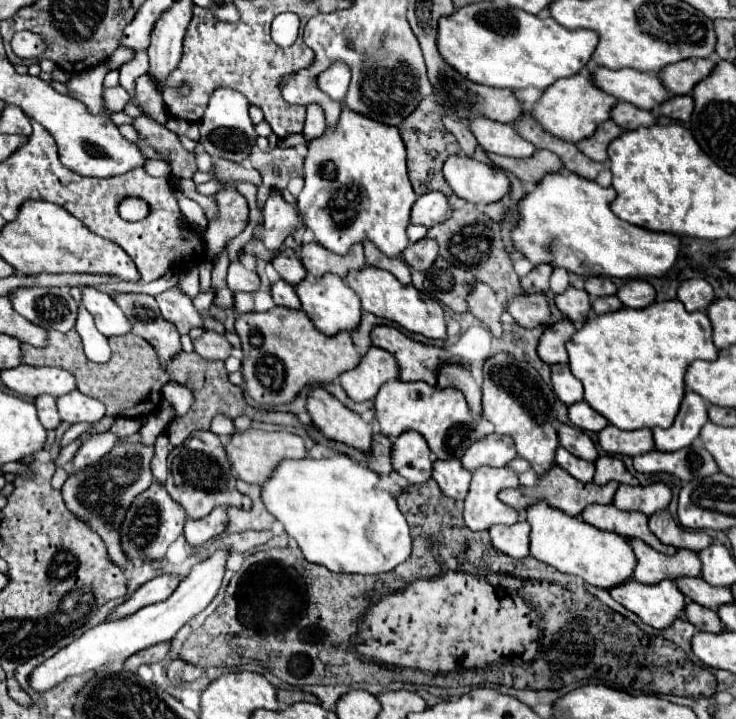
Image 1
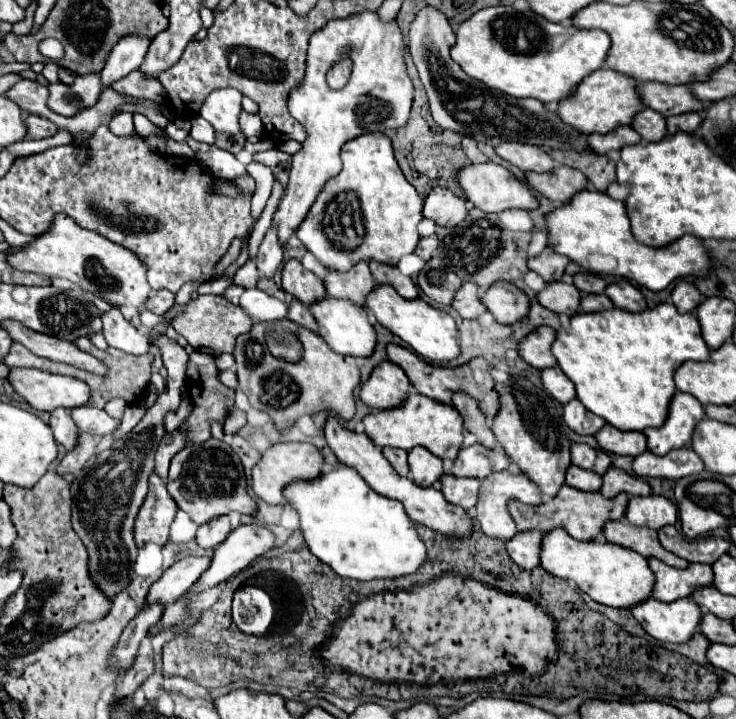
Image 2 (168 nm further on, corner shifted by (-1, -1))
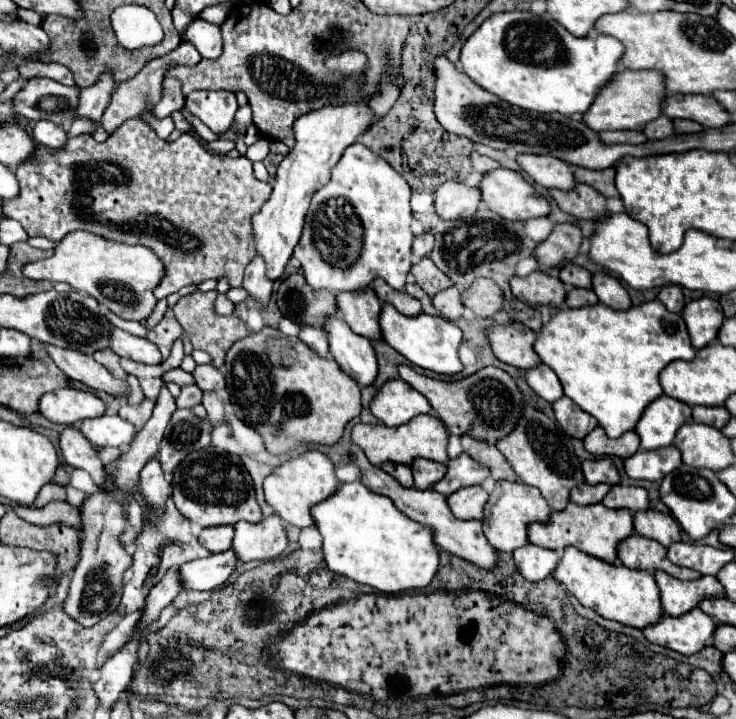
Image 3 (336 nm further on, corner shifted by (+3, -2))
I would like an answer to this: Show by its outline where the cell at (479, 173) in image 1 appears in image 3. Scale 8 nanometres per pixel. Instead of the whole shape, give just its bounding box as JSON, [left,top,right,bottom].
[480,171,550,221]

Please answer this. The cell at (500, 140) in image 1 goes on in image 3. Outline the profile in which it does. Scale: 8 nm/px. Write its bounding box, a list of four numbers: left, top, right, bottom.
[516,155,576,191]

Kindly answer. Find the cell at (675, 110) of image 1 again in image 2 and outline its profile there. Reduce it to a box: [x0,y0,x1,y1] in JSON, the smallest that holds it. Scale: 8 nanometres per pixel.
[666,112,702,134]

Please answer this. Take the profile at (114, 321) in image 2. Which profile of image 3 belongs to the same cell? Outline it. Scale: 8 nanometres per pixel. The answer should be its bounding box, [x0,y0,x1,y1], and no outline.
[110,329,162,365]

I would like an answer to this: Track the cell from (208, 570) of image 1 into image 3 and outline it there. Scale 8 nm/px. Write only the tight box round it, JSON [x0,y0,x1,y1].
[232,513,288,563]

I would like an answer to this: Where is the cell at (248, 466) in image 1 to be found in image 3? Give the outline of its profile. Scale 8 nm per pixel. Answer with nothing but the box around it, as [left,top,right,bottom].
[264,451,340,529]

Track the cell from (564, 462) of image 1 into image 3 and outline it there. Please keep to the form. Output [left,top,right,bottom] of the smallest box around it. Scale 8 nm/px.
[570,483,610,505]

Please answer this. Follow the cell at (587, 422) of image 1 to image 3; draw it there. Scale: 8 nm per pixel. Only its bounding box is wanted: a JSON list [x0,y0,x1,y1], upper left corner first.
[552,397,598,439]

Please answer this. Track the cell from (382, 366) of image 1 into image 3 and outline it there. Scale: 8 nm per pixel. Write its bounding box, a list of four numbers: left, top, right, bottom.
[370,379,432,427]

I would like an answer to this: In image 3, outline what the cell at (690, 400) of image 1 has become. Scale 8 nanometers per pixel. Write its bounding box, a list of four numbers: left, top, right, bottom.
[634,395,692,449]

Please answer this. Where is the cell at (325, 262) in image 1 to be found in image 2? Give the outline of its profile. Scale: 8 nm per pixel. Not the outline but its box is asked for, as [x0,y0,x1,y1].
[324,262,376,306]

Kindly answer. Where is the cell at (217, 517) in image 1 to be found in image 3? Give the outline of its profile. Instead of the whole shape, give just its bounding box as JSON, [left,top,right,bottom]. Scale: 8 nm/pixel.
[200,525,234,553]

